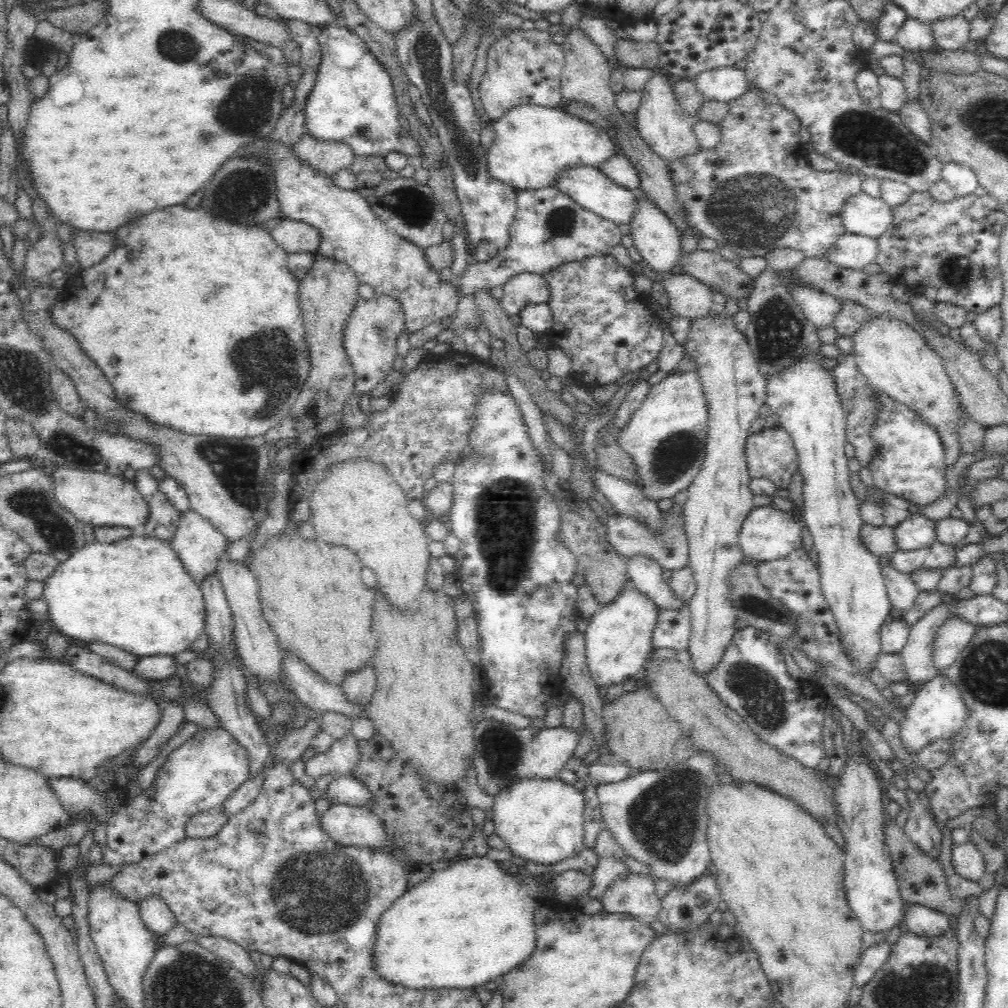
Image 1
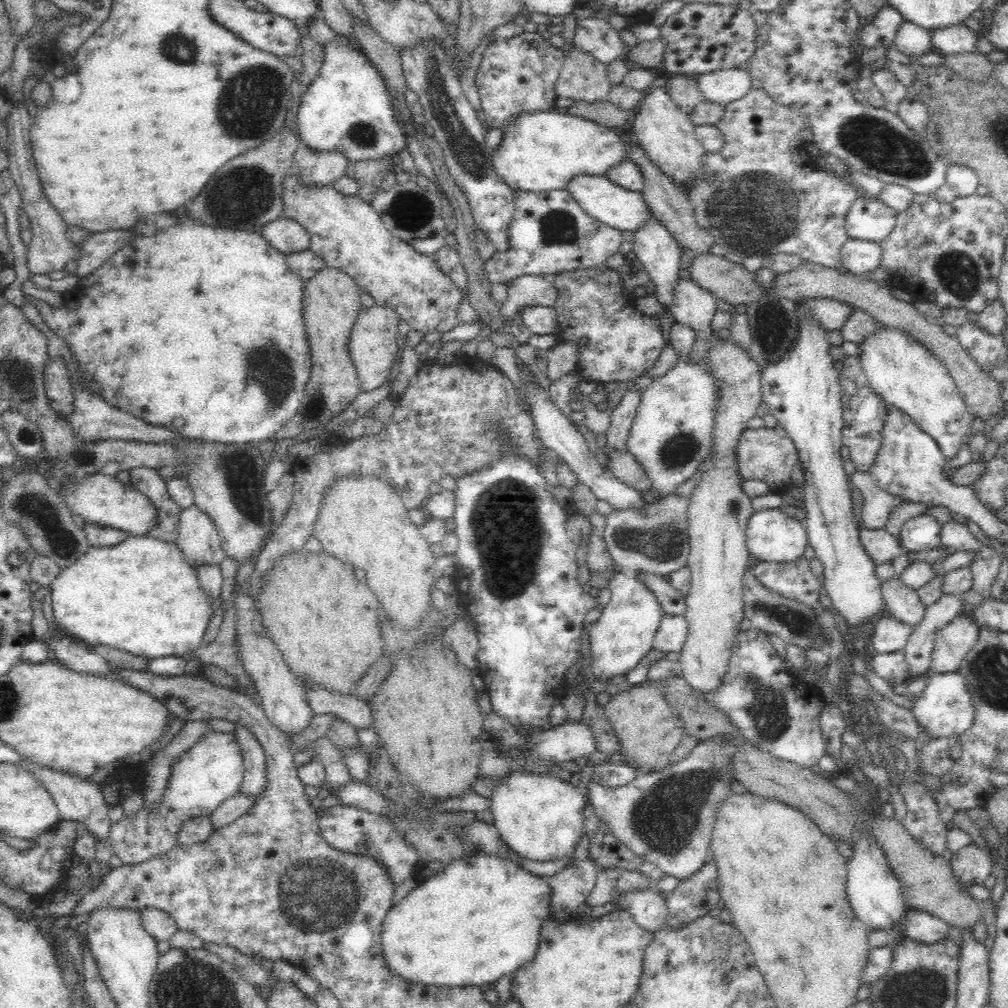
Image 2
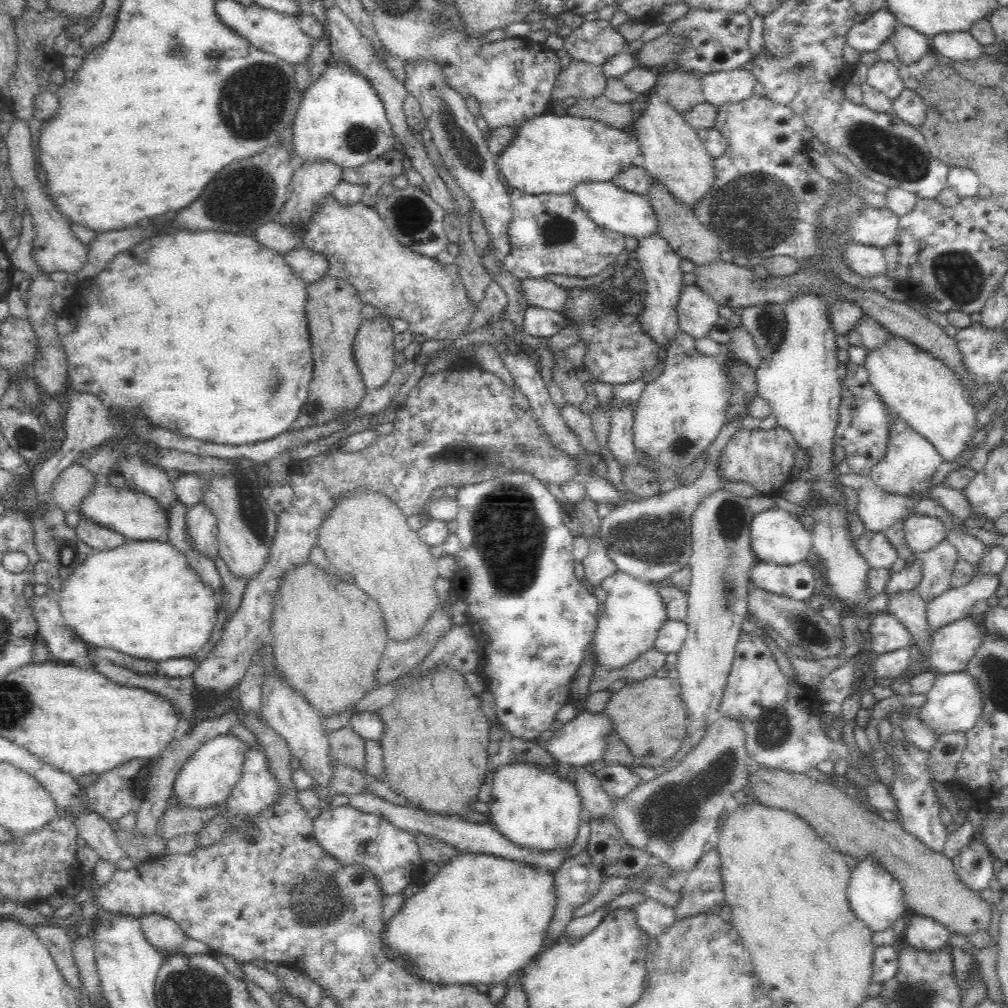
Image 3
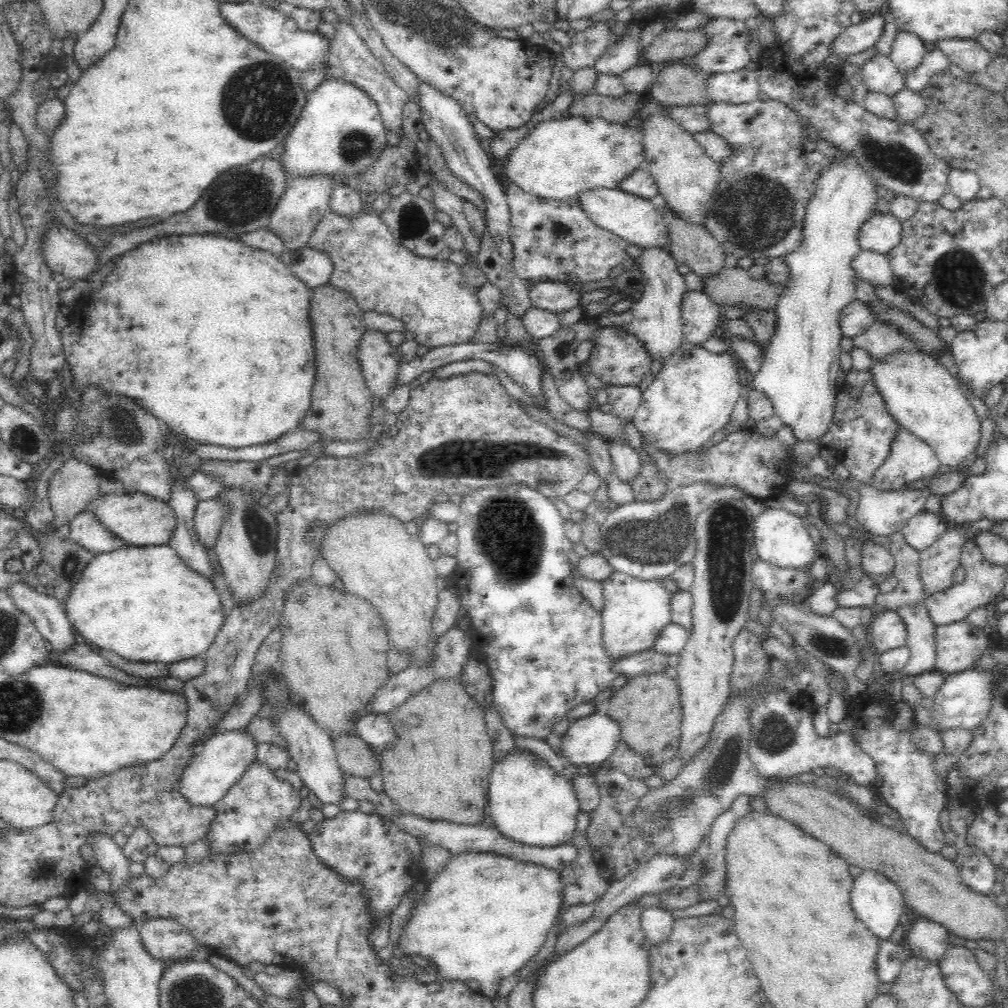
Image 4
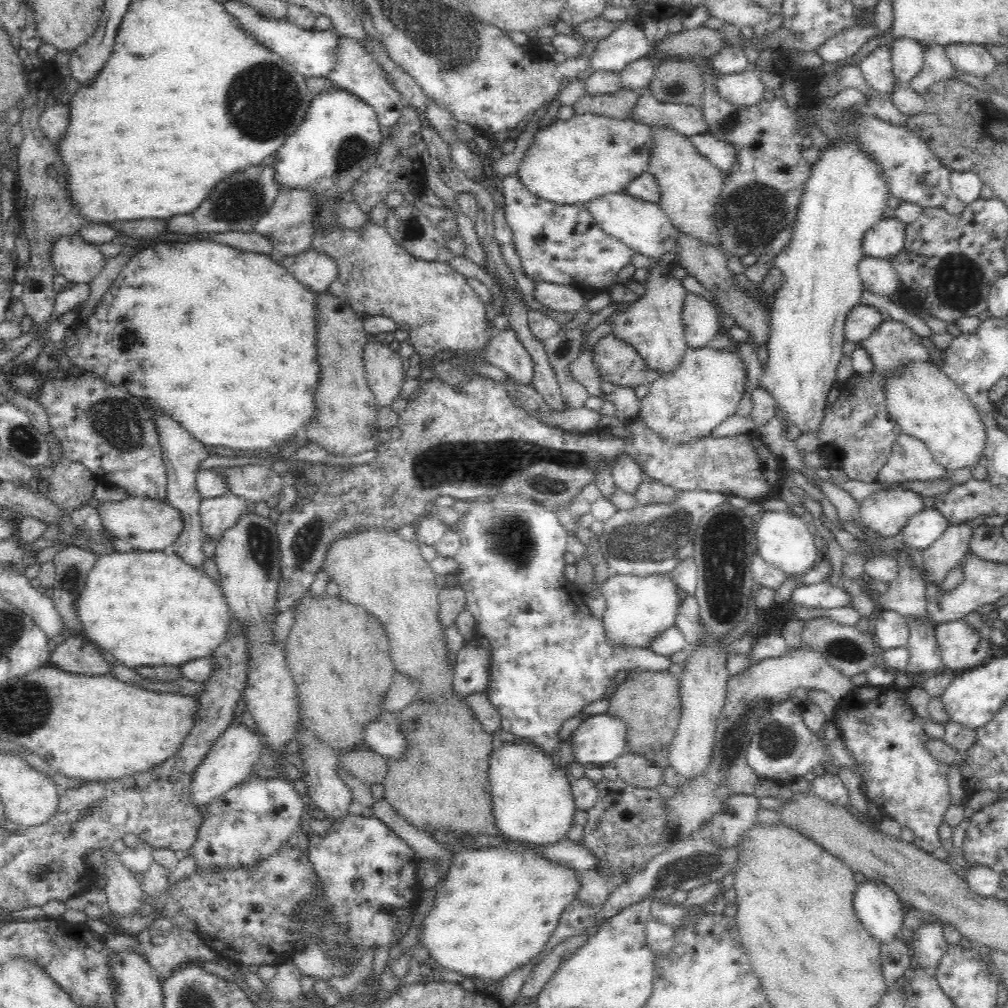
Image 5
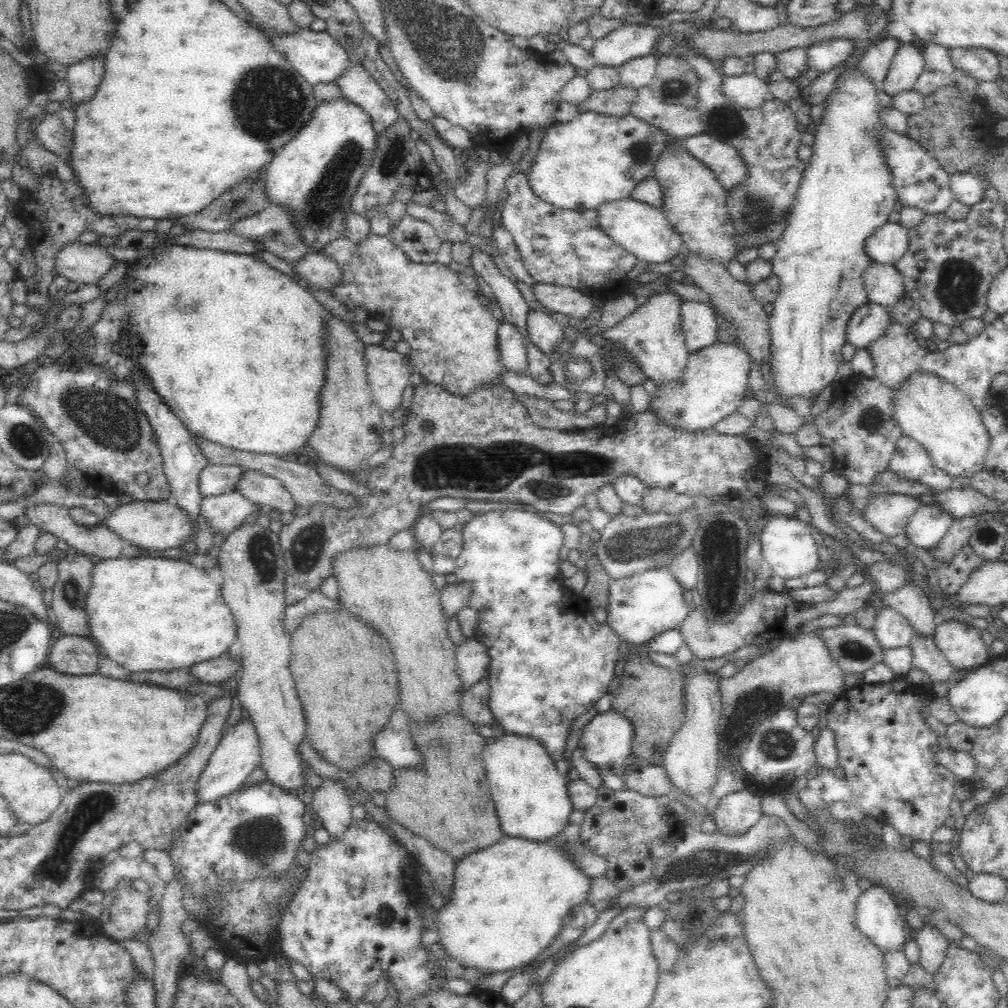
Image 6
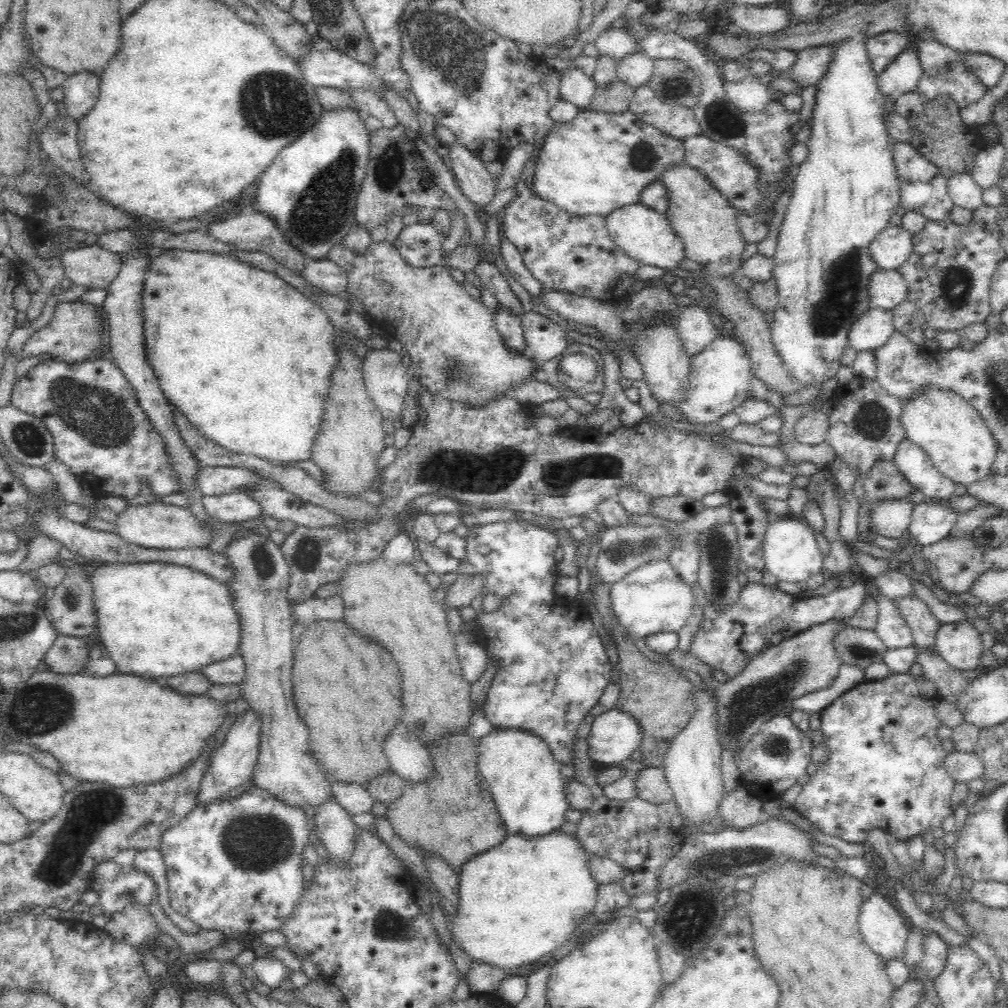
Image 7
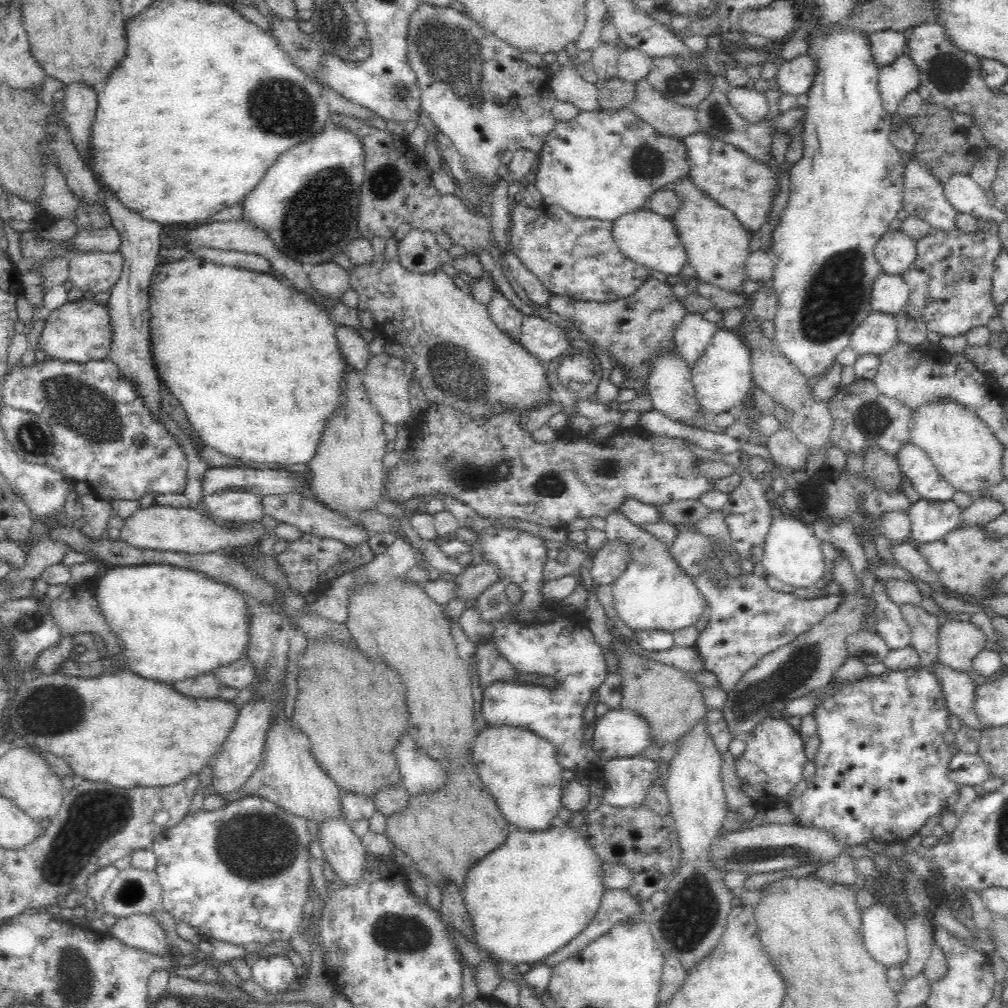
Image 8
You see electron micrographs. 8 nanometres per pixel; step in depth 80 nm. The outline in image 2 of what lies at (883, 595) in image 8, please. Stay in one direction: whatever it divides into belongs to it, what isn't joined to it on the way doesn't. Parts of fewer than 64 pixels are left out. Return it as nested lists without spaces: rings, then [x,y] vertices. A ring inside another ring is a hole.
[[[885,613],[873,623],[870,648],[878,654],[903,650],[912,629]]]

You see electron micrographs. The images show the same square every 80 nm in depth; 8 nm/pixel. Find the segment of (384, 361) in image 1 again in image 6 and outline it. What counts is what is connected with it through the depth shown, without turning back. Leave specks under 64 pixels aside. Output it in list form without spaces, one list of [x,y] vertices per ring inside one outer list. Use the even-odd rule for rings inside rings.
[[[366,345],[366,380],[376,404],[382,411],[393,413],[400,407],[402,393],[409,386],[411,367],[405,362],[406,355],[379,345]]]

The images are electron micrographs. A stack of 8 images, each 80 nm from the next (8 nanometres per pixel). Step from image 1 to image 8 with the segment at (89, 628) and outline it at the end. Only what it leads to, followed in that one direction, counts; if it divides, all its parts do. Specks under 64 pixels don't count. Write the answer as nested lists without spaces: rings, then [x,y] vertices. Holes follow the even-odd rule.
[[[138,566],[114,567],[105,571],[102,576],[98,576],[93,581],[95,597],[102,609],[102,614],[109,624],[111,631],[123,642],[121,656],[127,660],[128,671],[134,672],[147,680],[158,681],[165,685],[172,686],[176,682],[184,682],[190,678],[198,678],[198,675],[215,673],[220,667],[227,667],[233,662],[246,657],[247,646],[249,643],[249,602],[242,592],[233,586],[216,582],[213,578],[204,573],[194,572],[193,570],[178,566]]]

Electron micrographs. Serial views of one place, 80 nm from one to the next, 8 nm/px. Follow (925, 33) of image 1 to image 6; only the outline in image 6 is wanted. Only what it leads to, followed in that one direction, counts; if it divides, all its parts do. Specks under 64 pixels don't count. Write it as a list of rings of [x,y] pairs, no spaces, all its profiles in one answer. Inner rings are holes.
[[[900,43],[880,90],[893,97],[899,92],[913,89],[923,66],[920,44]]]

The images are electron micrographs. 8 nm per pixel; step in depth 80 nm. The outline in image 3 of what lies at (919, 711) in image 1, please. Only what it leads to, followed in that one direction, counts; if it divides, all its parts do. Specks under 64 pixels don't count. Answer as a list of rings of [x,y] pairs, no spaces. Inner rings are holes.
[[[963,672],[936,674],[936,682],[927,694],[928,700],[920,710],[920,721],[931,728],[936,735],[956,730],[970,730],[976,726],[984,712],[984,697],[976,687],[974,676]]]

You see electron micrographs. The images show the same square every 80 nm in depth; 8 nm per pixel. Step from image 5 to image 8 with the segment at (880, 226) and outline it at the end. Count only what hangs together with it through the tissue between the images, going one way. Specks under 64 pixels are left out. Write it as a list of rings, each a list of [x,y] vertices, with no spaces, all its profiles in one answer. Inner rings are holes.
[[[901,230],[884,234],[874,248],[876,259],[884,273],[903,277],[917,260],[916,244]]]

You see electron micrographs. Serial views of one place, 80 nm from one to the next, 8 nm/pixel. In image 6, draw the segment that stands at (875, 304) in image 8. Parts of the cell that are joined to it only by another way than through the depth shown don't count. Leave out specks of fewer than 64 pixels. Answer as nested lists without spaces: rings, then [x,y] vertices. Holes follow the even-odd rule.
[[[872,261],[864,274],[864,284],[869,302],[886,308],[891,308],[905,296],[904,280],[895,266],[883,266]]]

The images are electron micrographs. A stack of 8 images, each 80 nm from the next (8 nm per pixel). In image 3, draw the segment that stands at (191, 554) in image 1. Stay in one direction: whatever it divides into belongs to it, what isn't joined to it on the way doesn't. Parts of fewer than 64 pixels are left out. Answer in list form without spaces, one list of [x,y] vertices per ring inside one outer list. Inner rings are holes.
[[[196,502],[186,513],[187,533],[192,546],[214,559],[218,555],[218,519],[209,506]]]

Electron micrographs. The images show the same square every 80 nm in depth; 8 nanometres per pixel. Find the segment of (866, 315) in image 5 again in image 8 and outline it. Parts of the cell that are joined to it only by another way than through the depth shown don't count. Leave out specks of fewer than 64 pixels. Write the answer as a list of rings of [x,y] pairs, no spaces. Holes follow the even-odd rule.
[[[872,311],[851,336],[850,347],[859,355],[880,356],[898,344],[898,326],[894,315]]]

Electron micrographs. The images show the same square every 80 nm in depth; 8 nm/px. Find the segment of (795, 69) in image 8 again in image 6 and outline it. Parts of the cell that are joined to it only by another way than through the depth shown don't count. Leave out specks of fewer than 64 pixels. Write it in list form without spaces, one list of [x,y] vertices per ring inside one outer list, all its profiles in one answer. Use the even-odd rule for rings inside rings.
[[[830,39],[809,46],[806,48],[806,70],[813,70],[818,75],[831,71],[848,58],[855,43],[859,42],[854,39]]]

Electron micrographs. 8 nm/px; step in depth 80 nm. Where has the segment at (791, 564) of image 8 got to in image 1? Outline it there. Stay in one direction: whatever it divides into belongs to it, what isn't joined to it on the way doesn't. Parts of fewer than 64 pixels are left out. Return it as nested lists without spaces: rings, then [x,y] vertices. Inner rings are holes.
[[[771,505],[756,507],[743,520],[738,542],[743,556],[746,556],[748,561],[753,558],[758,562],[771,561],[802,549],[803,528],[803,522],[791,513],[785,513]]]

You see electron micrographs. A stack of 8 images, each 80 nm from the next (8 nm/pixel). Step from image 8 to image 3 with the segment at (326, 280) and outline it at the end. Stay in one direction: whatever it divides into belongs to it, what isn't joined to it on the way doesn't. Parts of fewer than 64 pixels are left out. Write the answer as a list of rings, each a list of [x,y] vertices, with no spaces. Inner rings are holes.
[[[304,246],[290,251],[283,256],[285,264],[307,285],[318,282],[328,273],[329,263],[324,255]]]

